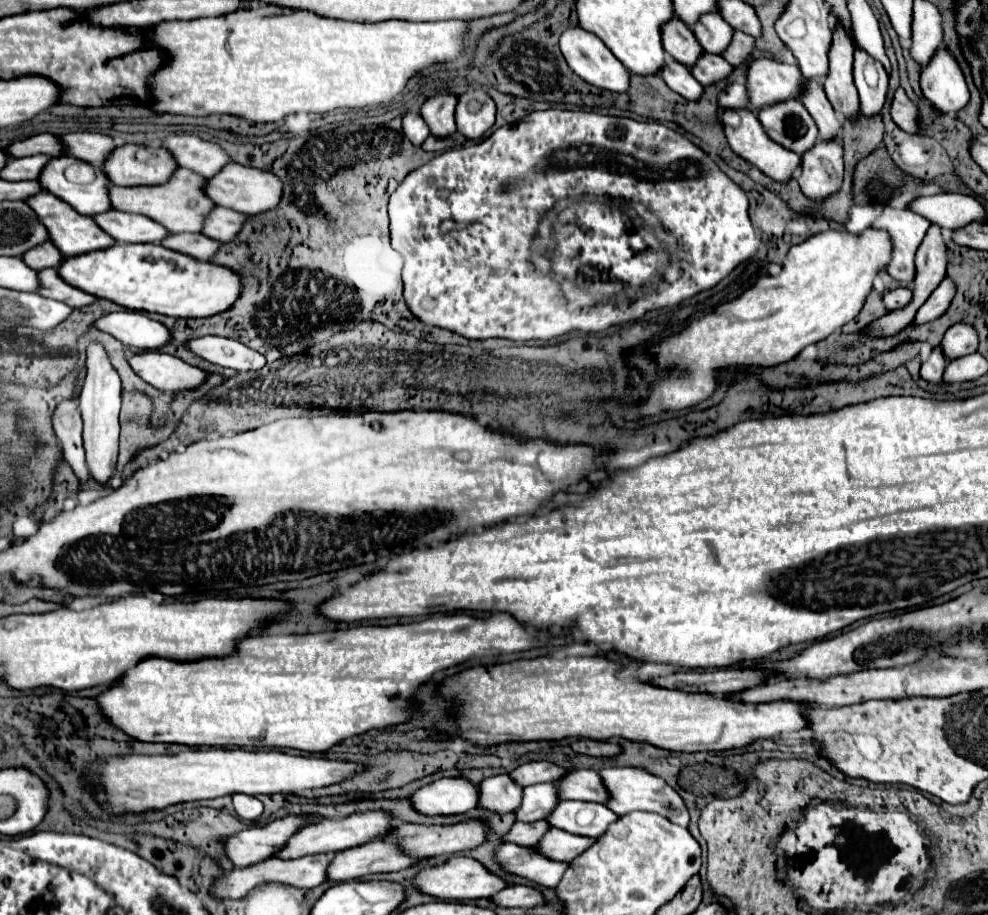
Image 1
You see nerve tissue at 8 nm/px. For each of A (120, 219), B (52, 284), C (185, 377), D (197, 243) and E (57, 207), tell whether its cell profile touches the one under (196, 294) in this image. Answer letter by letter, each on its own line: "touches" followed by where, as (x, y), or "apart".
A: touches (137, 243)
B: touches (73, 285)
C: apart
D: touches (182, 253)
E: touches (90, 251)

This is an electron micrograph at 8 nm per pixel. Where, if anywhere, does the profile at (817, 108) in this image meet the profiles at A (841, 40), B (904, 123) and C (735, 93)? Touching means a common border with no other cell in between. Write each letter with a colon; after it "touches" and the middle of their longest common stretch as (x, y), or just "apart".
A: touches (828, 98)
B: apart
C: apart

